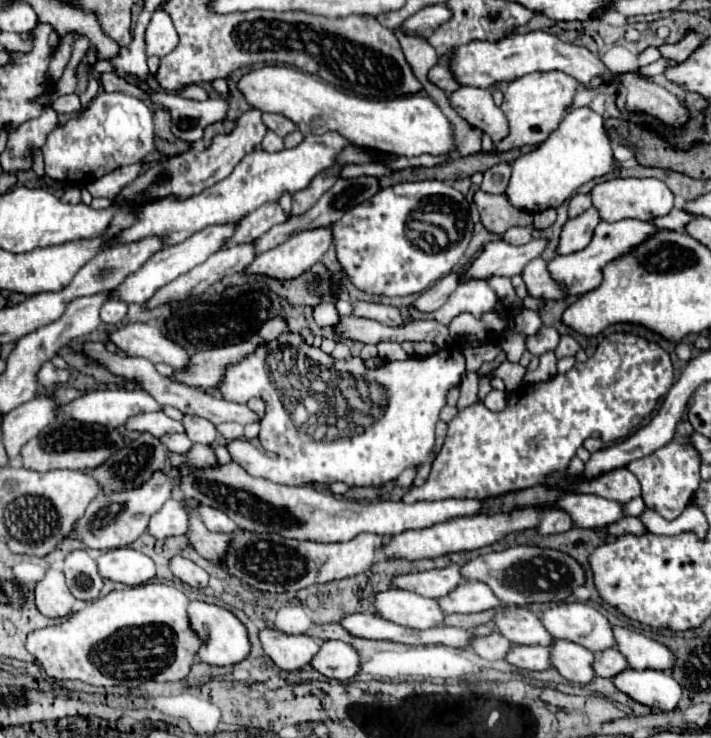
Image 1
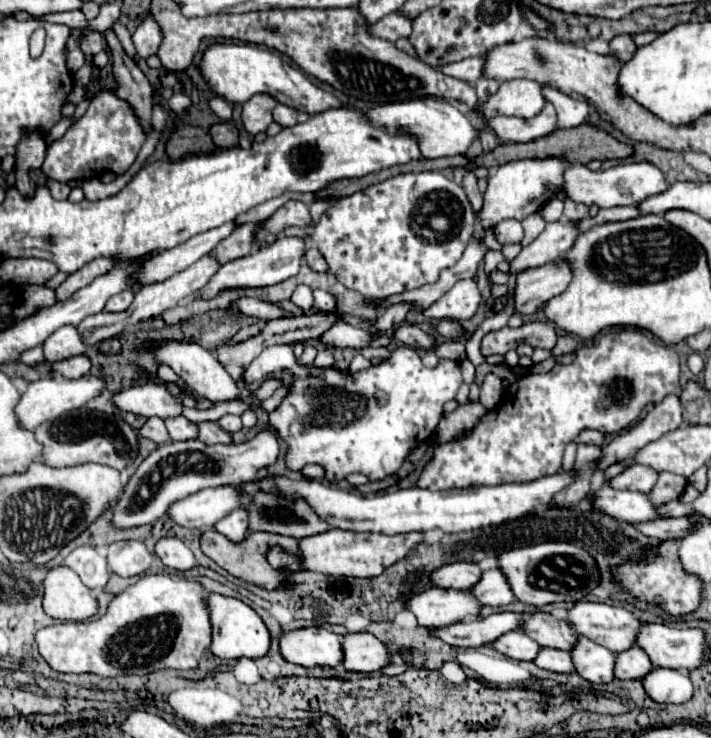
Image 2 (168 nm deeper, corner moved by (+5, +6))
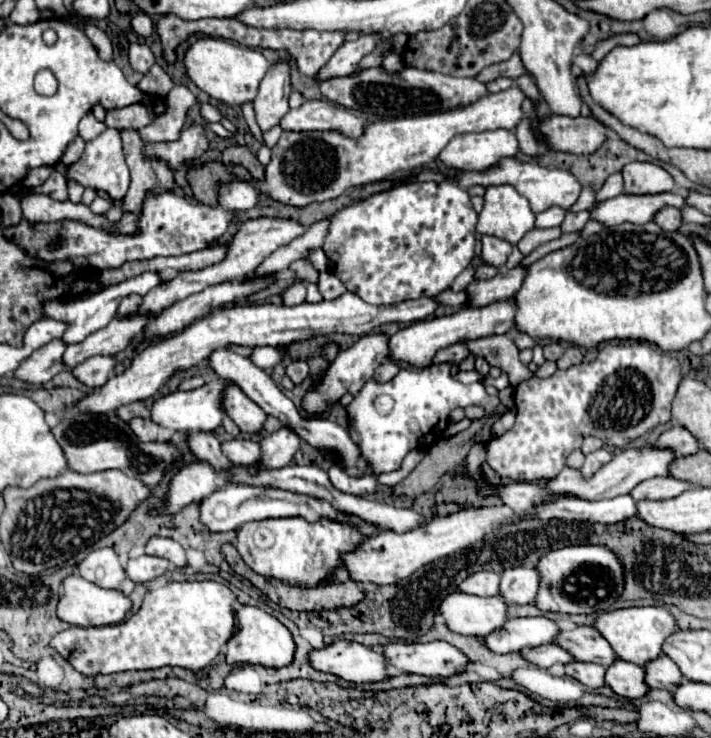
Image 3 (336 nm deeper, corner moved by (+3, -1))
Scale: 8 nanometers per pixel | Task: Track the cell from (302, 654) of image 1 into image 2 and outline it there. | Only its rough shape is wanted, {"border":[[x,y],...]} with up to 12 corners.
{"border":[[323,627],[279,635],[285,661],[303,667],[343,661],[339,635]]}

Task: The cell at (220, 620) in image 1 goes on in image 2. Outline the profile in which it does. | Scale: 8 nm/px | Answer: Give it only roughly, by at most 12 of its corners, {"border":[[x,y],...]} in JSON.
{"border":[[207,595],[219,659],[263,657],[269,631],[243,601]]}

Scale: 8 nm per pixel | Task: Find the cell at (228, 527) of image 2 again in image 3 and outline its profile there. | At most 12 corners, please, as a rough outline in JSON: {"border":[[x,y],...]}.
{"border":[[299,516],[243,524],[257,574],[313,588],[367,536]]}

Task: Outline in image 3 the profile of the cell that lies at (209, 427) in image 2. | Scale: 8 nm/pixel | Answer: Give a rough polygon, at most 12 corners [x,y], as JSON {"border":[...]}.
{"border":[[233,438],[223,452],[239,466],[257,468],[261,446],[253,440]]}

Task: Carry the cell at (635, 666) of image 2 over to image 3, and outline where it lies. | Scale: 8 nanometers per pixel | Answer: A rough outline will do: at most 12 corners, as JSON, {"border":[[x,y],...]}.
{"border":[[669,656],[645,666],[649,688],[675,690],[685,678]]}

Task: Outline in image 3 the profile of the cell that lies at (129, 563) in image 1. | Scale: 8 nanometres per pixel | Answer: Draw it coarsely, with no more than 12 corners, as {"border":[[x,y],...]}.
{"border":[[157,556],[129,560],[133,582],[151,582],[175,566]]}

